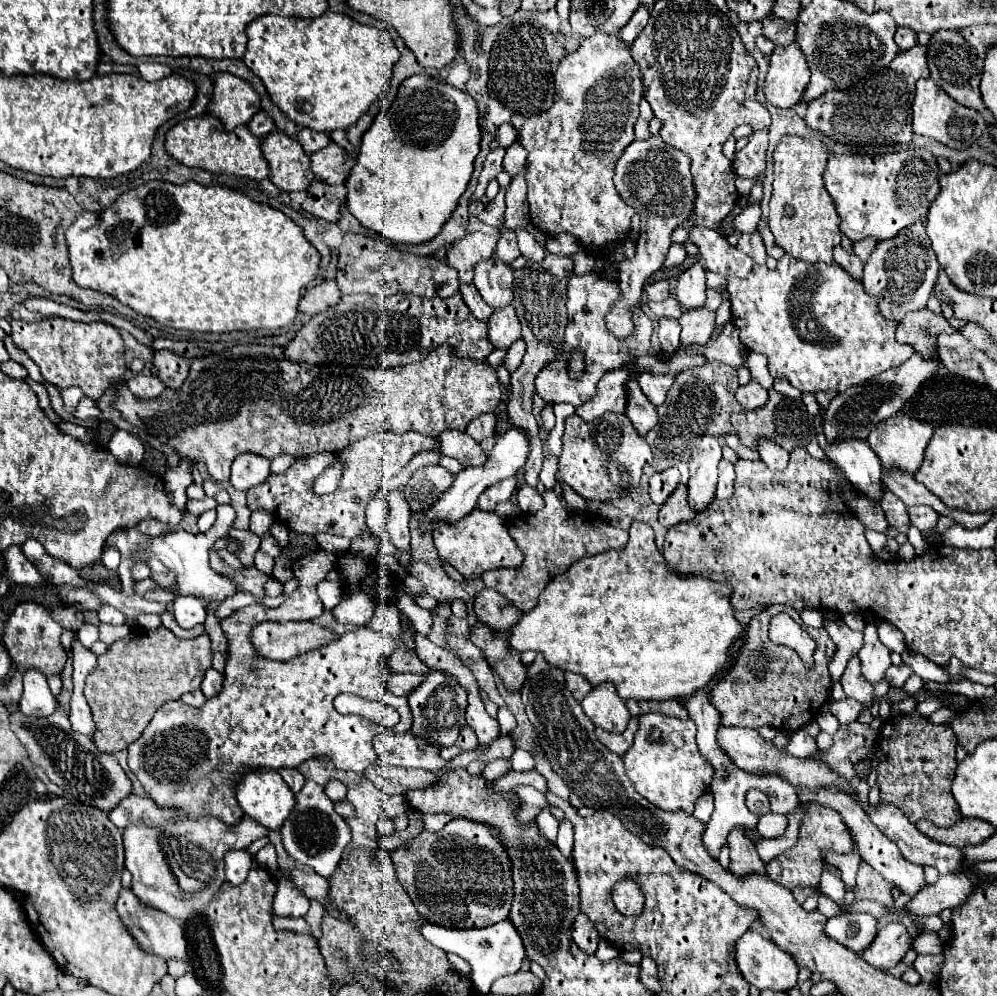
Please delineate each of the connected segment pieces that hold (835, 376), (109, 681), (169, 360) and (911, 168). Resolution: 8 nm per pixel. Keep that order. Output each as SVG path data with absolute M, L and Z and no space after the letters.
M785 255L777 269L755 265L745 279L729 277L727 291L731 295L731 322L739 329L741 343L767 357L773 379L789 379L789 383L801 391L845 391L867 383L887 369L899 367L915 353L913 347L895 341L897 323L881 319L881 315L873 311L873 299L865 295L861 283L855 283L837 263L811 265Z
M165 627L155 631L141 629L140 632L134 629L127 639L113 643L105 655L99 655L97 667L87 675L83 689L97 723L97 735L93 741L99 751L115 753L127 749L163 703L199 689L209 667L211 643L205 633L195 639L179 639Z
M155 351L153 365L159 369L157 377L171 389L179 389L189 373L189 359L171 351Z
M905 149L887 155L831 153L823 171L823 185L835 203L843 235L853 243L867 237L887 241L927 219L929 205L939 193L939 167L935 157L925 149Z

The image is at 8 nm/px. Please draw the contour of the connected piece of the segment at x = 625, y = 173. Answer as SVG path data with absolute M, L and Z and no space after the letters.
M651 135L647 141L635 139L619 157L615 165L615 187L619 197L625 203L631 203L635 211L641 217L641 235L637 239L637 253L633 259L625 259L619 243L605 249L605 257L619 267L619 287L621 287L621 299L611 307L611 313L607 315L607 327L617 337L629 335L633 331L633 321L629 309L633 305L641 303L643 283L649 275L653 275L657 269L661 269L669 245L671 245L671 233L689 219L693 211L693 179L689 171L689 157L683 151L677 151L675 147L669 147L659 135Z

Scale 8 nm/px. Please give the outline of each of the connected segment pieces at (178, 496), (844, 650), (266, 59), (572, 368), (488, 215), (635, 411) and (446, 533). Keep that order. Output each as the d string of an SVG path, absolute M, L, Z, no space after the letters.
M181 459L177 463L177 467L169 467L163 475L163 483L165 483L165 491L171 499L173 505L177 505L181 511L183 511L183 505L187 501L187 495L185 495L185 489L193 483L193 465L195 461L191 459Z
M827 615L823 617L823 629L831 635L831 639L833 639L835 645L837 645L837 653L835 653L833 661L829 663L831 677L833 677L833 679L841 679L847 661L849 661L853 655L857 655L857 651L861 649L863 633L851 631L851 629L843 623L841 617L829 619Z
M325 11L317 19L297 19L263 15L247 25L247 51L243 63L263 81L271 101L283 111L283 115L313 131L331 133L335 129L347 129L381 97L389 87L393 63L399 59L399 51L387 31L361 25L347 15Z
M573 351L571 361L569 361L569 375L577 379L577 375L581 375L581 371L583 371L583 355L581 355L581 351Z
M501 189L499 195L479 213L479 219L494 228L500 228L500 226L503 225L503 221L505 221L505 191L503 191L503 189Z
M633 375L633 379L629 379L629 407L627 407L625 415L629 415L635 429L639 431L639 435L645 435L647 431L651 431L657 425L657 409L655 409L655 405L651 405L647 401L643 391L639 389L637 375Z
M473 509L467 517L459 519L457 523L451 525L439 523L437 529L433 529L433 543L439 559L453 565L465 579L481 577L489 569L521 567L525 557L523 551L517 547L517 543L509 537L503 519L497 513L489 513L481 509Z

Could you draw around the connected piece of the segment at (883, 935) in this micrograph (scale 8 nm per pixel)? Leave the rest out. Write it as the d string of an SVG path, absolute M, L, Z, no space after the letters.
M889 923L887 927L879 929L871 947L861 953L861 959L879 971L887 971L903 959L903 955L911 949L911 941L913 939L909 937L905 925Z

